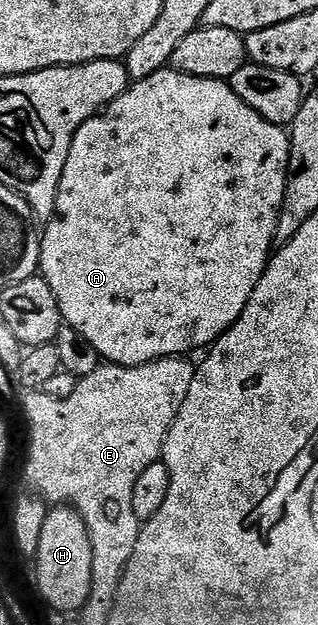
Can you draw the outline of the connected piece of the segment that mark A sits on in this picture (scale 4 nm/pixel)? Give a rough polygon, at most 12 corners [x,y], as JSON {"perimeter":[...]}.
{"perimeter":[[173,67],[72,139],[40,275],[111,365],[213,345],[289,132]]}

